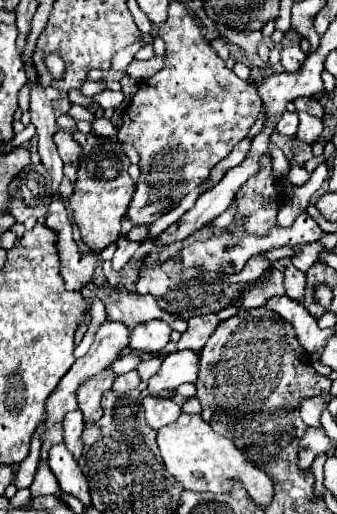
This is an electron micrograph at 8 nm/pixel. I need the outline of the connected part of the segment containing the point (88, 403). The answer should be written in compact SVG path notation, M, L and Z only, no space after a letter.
M106 367L102 373L94 375L92 379L88 379L76 393L78 399L78 407L84 415L84 423L96 423L102 417L102 405L100 399L102 395L112 389L112 381L114 381L114 371L112 367Z

